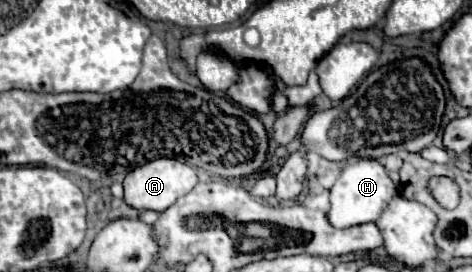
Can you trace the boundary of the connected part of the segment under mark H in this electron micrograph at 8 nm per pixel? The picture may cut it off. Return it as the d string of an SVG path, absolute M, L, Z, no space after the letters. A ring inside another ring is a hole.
M379 161L349 163L331 189L331 211L327 215L329 223L333 227L353 227L353 225L377 221L395 193L397 193L397 185L389 179L383 163Z

